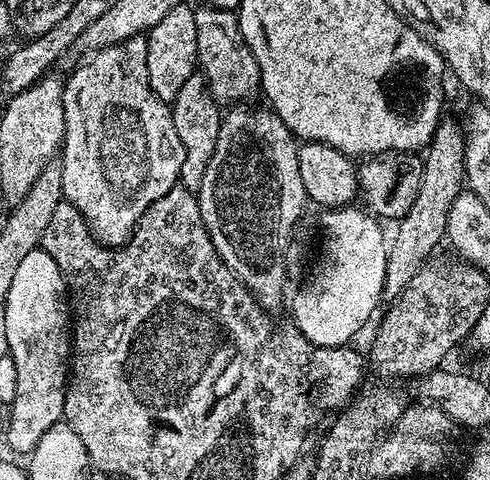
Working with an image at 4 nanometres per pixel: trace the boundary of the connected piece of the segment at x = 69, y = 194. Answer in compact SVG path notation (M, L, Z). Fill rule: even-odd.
M133 36L119 44L113 44L107 48L97 49L93 53L91 60L86 60L74 73L70 80L65 81L62 89L64 98L64 118L66 119L66 139L62 141L60 149L60 163L62 166L62 194L65 203L76 206L80 214L85 218L86 224L90 227L90 233L102 244L107 246L121 246L129 240L134 232L134 227L138 225L138 219L156 202L156 198L164 198L168 190L172 190L179 183L181 174L181 163L185 160L184 148L180 144L179 135L176 134L175 123L171 105L165 100L161 100L152 90L148 82L148 46L142 36Z

